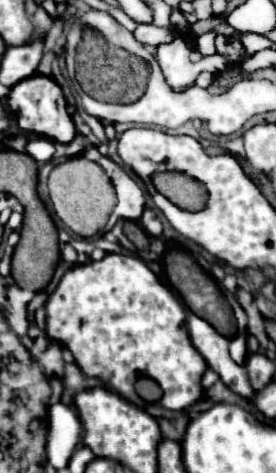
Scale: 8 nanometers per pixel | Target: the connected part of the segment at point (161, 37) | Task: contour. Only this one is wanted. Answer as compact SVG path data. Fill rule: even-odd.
M139 24L135 30L135 38L141 44L167 44L169 40L175 38L175 32L169 32L169 28L159 28L155 24Z

